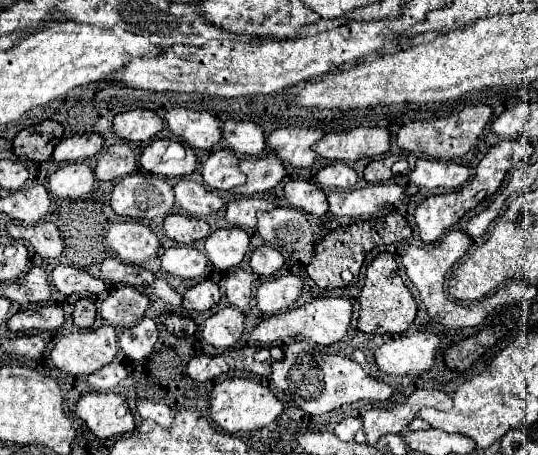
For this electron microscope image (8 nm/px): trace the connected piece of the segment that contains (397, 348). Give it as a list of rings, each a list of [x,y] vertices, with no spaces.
[[[416,332],[382,344],[374,352],[374,360],[384,374],[422,374],[432,366],[438,344],[436,334]]]

